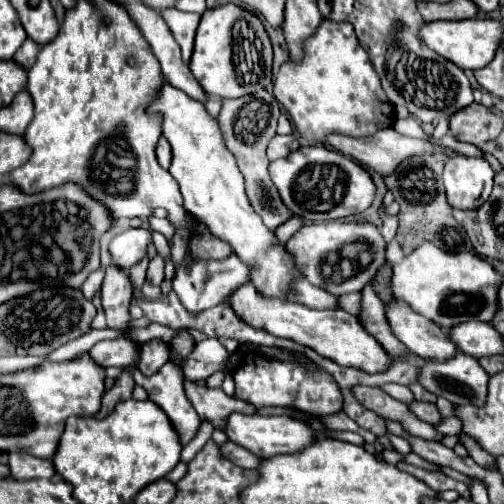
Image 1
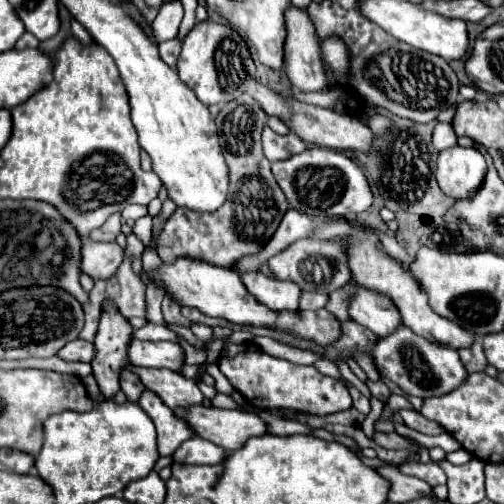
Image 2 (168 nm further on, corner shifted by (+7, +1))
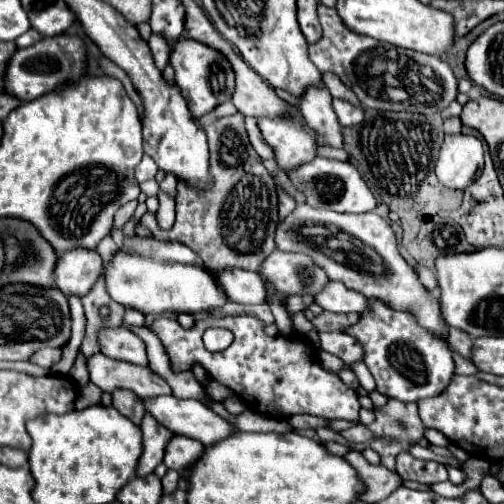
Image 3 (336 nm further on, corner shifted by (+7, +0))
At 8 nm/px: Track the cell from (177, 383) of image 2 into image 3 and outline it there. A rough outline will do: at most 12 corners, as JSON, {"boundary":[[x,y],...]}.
{"boundary":[[87,358],[91,382],[103,392],[129,388],[141,398],[171,394],[151,368]]}

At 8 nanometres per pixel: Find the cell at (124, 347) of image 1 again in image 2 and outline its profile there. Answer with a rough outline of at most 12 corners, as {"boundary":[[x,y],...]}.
{"boundary":[[83,339],[57,351],[63,361],[91,363],[93,343]]}

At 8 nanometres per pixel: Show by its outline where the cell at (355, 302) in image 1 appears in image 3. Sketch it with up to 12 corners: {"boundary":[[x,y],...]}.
{"boundary":[[311,294],[289,296],[289,310],[299,312],[315,300]]}

